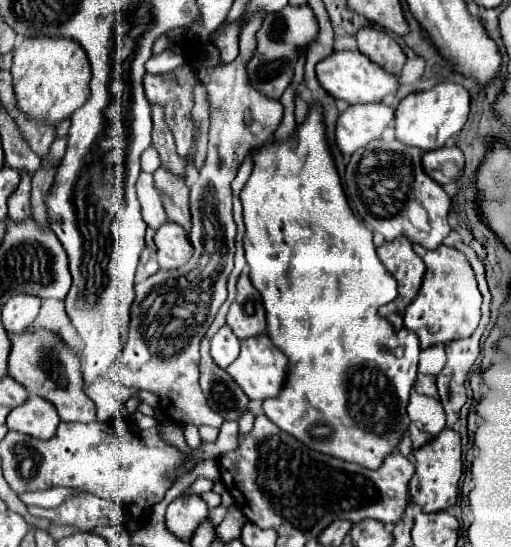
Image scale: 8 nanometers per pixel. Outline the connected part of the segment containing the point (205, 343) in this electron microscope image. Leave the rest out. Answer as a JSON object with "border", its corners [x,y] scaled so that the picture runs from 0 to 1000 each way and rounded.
{"border":[[[393,622],[393,713],[417,753],[432,757],[436,768],[468,768],[483,753],[487,728],[479,717],[448,691],[440,676],[421,669],[409,651],[409,622]]]}

